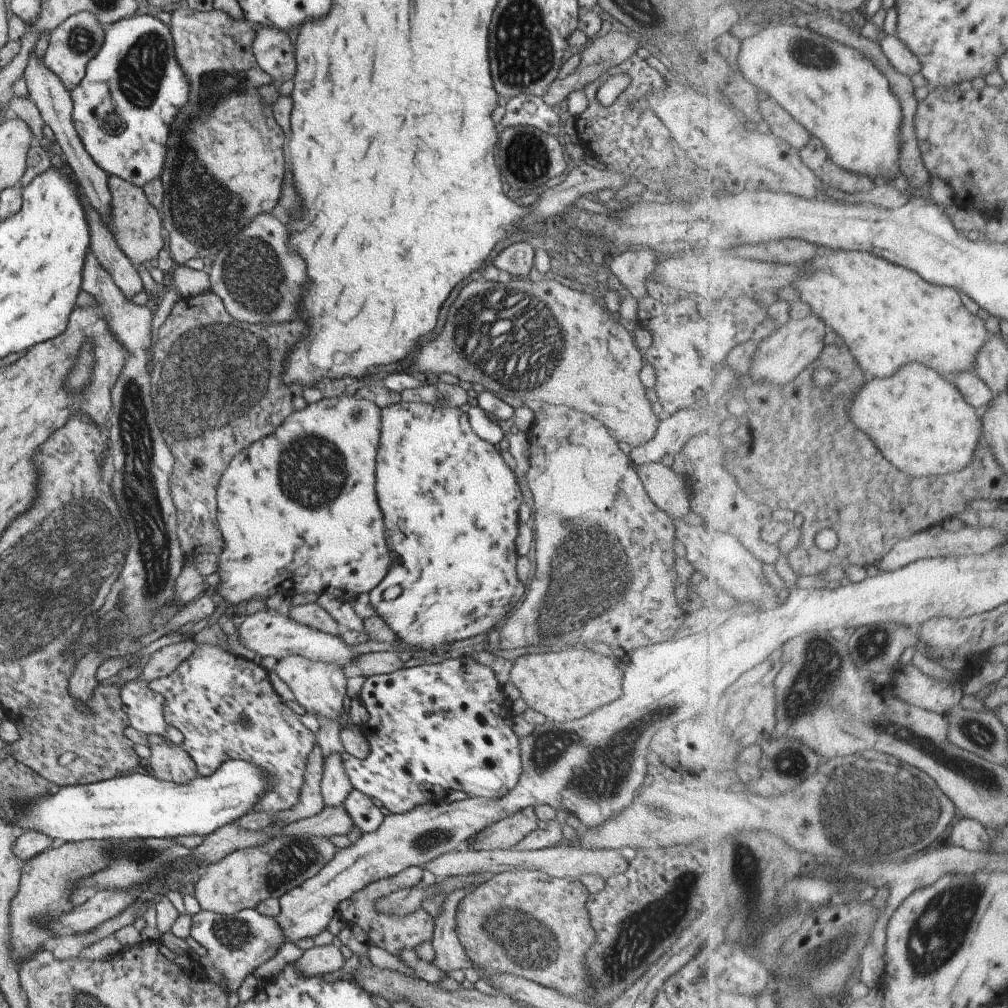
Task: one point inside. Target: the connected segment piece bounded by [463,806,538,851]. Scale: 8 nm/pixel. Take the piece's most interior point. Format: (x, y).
(504, 834)

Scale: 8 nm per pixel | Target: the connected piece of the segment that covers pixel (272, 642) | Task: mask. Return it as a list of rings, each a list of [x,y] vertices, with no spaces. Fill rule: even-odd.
[[[258,606],[250,607],[251,613],[247,619],[239,625],[236,638],[246,649],[256,652],[261,657],[274,656],[281,659],[290,655],[304,656],[310,660],[328,662],[328,664],[340,664],[345,667],[354,662],[354,652],[339,636],[332,636],[314,628],[308,628],[298,624],[290,615],[284,616],[276,610],[260,610]]]

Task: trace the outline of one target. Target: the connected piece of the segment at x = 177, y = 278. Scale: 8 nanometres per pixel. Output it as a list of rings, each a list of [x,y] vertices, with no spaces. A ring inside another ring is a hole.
[[[210,256],[202,258],[204,268],[195,270],[184,264],[177,265],[172,270],[172,285],[176,288],[180,297],[188,298],[188,296],[196,296],[210,292],[210,268],[213,261]]]

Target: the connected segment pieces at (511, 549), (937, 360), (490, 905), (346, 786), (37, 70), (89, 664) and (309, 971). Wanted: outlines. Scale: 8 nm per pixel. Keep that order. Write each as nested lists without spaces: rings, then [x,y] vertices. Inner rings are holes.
[[[401,400],[381,409],[381,436],[376,456],[376,492],[378,502],[384,512],[384,526],[386,526],[386,544],[390,549],[390,568],[382,582],[369,592],[369,601],[378,615],[398,635],[399,642],[405,642],[413,647],[413,653],[425,654],[429,652],[445,653],[446,650],[460,640],[474,638],[481,633],[487,633],[496,627],[506,615],[508,616],[522,596],[526,594],[526,586],[518,578],[516,564],[518,552],[515,540],[518,536],[518,510],[522,504],[522,488],[519,486],[515,472],[506,464],[501,451],[496,450],[494,444],[482,440],[470,426],[468,414],[459,408],[448,408],[440,404],[428,404],[418,400]],[[398,586],[402,592],[394,600],[386,600],[382,594],[386,588]]]
[[[835,251],[835,255],[819,256],[814,262],[804,264],[804,276],[797,280],[796,287],[800,299],[838,332],[840,339],[849,345],[867,374],[871,377],[892,378],[906,364],[913,362],[936,369],[953,381],[962,372],[976,370],[978,354],[990,342],[992,334],[986,328],[986,321],[966,308],[960,298],[961,290],[932,284],[918,272],[872,252]]]
[[[503,871],[483,880],[458,904],[456,934],[471,961],[486,973],[498,972],[498,956],[510,956],[520,966],[522,962],[528,962],[526,980],[557,990],[566,998],[587,1001],[590,996],[594,998],[594,990],[588,984],[590,978],[584,956],[590,946],[596,944],[596,930],[592,928],[586,906],[589,893],[579,878],[554,877],[542,871]]]
[[[331,752],[324,756],[321,792],[325,806],[343,806],[353,790],[342,766],[342,754]]]
[[[32,50],[32,52],[30,52],[28,64],[23,74],[23,81],[27,83],[29,96],[32,98],[32,102],[36,104],[36,108],[40,110],[45,124],[48,124],[52,129],[55,142],[60,146],[60,150],[62,150],[62,157],[72,166],[72,170],[74,170],[74,174],[76,174],[76,180],[78,180],[78,184],[80,184],[80,188],[82,188],[81,191],[87,196],[89,205],[95,208],[96,212],[100,214],[102,224],[108,226],[110,202],[112,202],[112,194],[110,194],[110,188],[108,188],[109,175],[100,167],[96,166],[90,154],[84,150],[82,140],[80,140],[80,136],[78,136],[78,132],[76,132],[76,128],[74,128],[74,124],[72,124],[74,102],[72,102],[70,90],[62,84],[60,78],[58,78],[52,70],[46,68],[44,56],[39,60],[34,51],[35,50]]]
[[[94,644],[91,647],[88,648],[88,652],[83,652],[85,656],[80,657],[80,662],[75,667],[76,672],[70,678],[70,688],[68,688],[68,692],[74,696],[74,700],[78,698],[78,702],[82,702],[82,704],[86,704],[92,698],[94,690],[100,684],[96,680],[96,672],[98,666],[103,663],[103,658]]]
[[[334,945],[314,946],[305,952],[299,960],[293,962],[294,968],[302,974],[302,978],[310,978],[316,974],[335,972],[344,966],[344,957]]]

